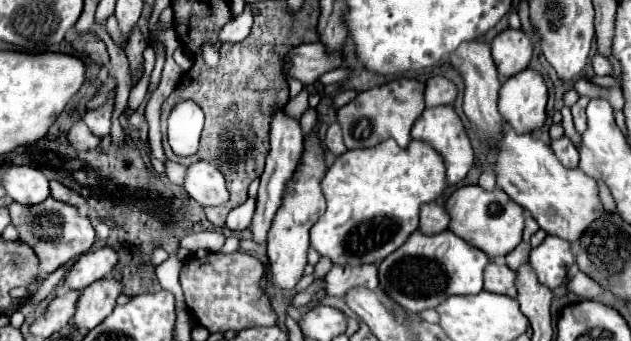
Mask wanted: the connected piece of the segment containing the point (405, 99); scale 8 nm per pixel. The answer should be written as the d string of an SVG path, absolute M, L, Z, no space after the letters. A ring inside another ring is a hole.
M399 77L359 93L351 103L341 107L337 113L337 121L343 127L345 147L347 149L373 147L389 137L393 137L399 147L407 147L411 141L411 127L425 109L423 95L425 95L425 83L409 77Z

